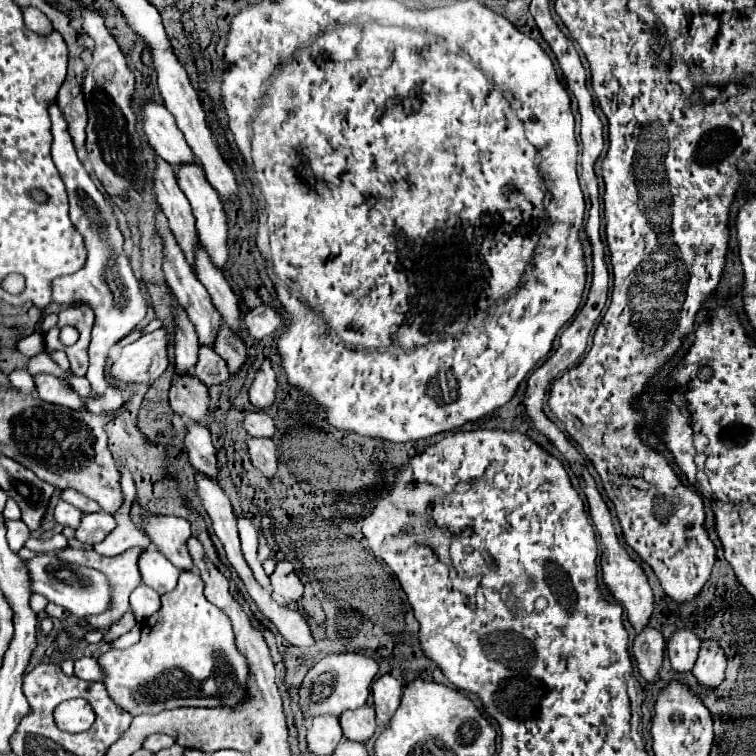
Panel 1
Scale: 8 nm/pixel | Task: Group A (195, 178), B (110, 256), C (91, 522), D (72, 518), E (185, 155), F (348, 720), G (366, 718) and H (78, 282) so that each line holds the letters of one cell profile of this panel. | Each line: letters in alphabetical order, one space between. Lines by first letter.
A
B H
C
D
E
F G

